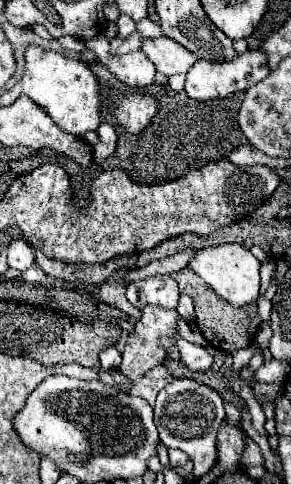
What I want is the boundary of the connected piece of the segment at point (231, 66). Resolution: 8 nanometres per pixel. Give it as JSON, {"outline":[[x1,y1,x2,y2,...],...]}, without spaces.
{"outline":[[247,50,245,54,237,56,235,60,231,62,221,62,221,64,215,64,215,62,207,62,207,60,197,60,191,70,187,72,187,82,185,82,185,92,193,98,193,100,213,100,213,98,225,98,237,90,247,90,251,88,253,84,261,82,267,74,269,74,269,68,267,66,267,60,265,60,265,54,259,52,259,50]]}

